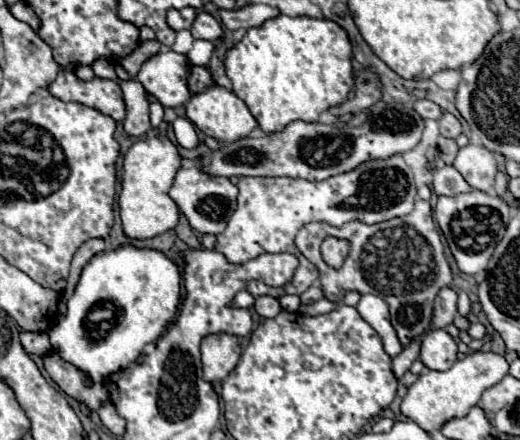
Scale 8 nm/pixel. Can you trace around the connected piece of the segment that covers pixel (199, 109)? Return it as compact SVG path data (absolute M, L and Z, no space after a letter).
M209 87L207 91L193 95L185 107L187 107L187 117L191 119L191 123L197 129L201 129L205 135L215 137L217 141L225 141L225 143L237 141L241 137L247 137L257 127L257 121L251 115L249 107L233 91L225 87Z

